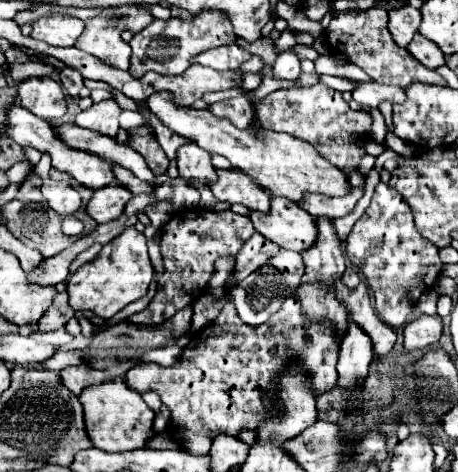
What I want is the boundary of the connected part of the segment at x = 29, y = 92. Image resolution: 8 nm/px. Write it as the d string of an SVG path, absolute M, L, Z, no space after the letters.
M30 76L18 84L16 102L32 114L56 122L66 114L64 92L60 84L48 76Z

